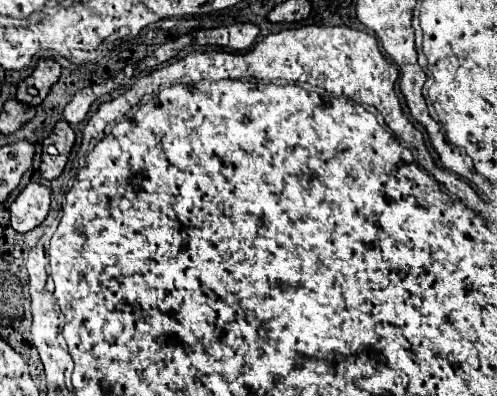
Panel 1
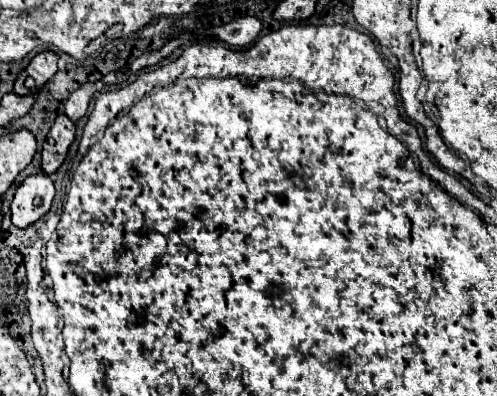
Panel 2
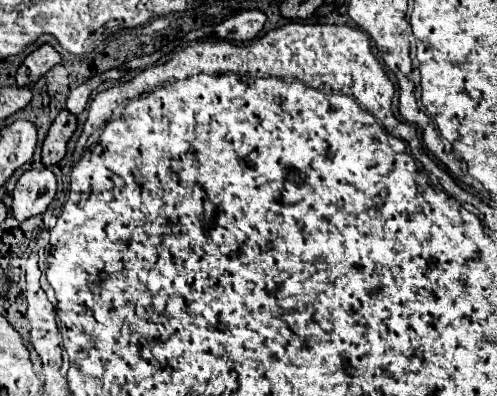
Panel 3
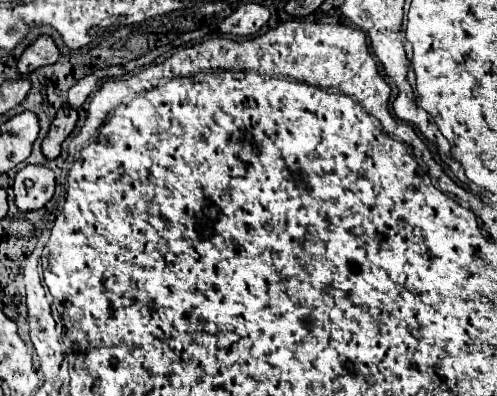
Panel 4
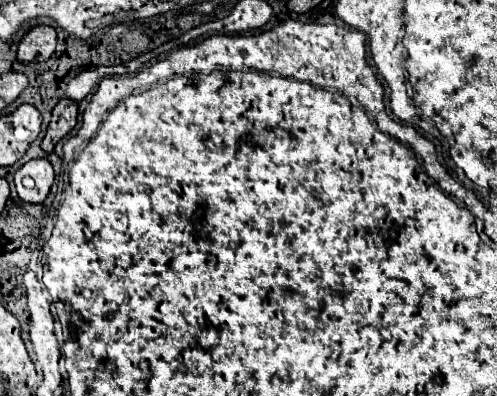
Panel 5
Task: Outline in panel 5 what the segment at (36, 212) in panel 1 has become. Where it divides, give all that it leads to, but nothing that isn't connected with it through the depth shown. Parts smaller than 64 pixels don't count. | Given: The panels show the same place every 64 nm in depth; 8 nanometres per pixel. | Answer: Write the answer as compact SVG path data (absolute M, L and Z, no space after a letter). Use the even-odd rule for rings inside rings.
M32 158L14 174L16 192L22 202L44 202L52 182L54 170L46 158Z

